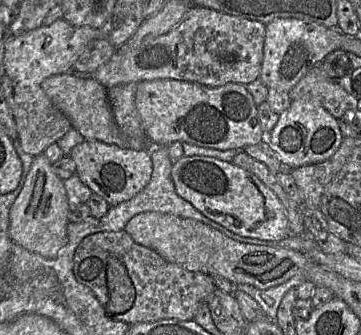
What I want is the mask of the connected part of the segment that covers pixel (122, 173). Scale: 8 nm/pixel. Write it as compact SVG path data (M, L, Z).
M85 140L68 155L76 165L76 174L91 191L102 197L110 207L130 200L149 183L153 165L150 152L123 149L114 144Z

